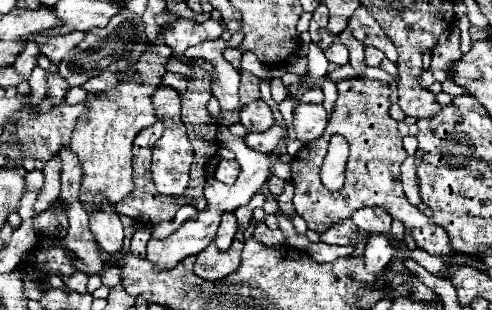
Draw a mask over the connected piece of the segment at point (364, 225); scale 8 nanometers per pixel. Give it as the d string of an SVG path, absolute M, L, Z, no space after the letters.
M361 208L351 220L369 234L389 234L391 230L391 216L383 208Z

